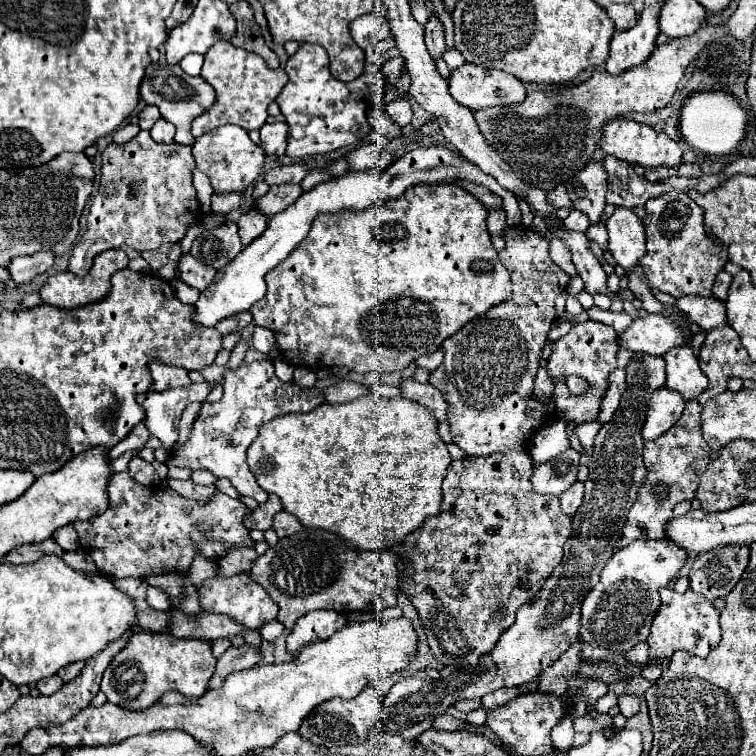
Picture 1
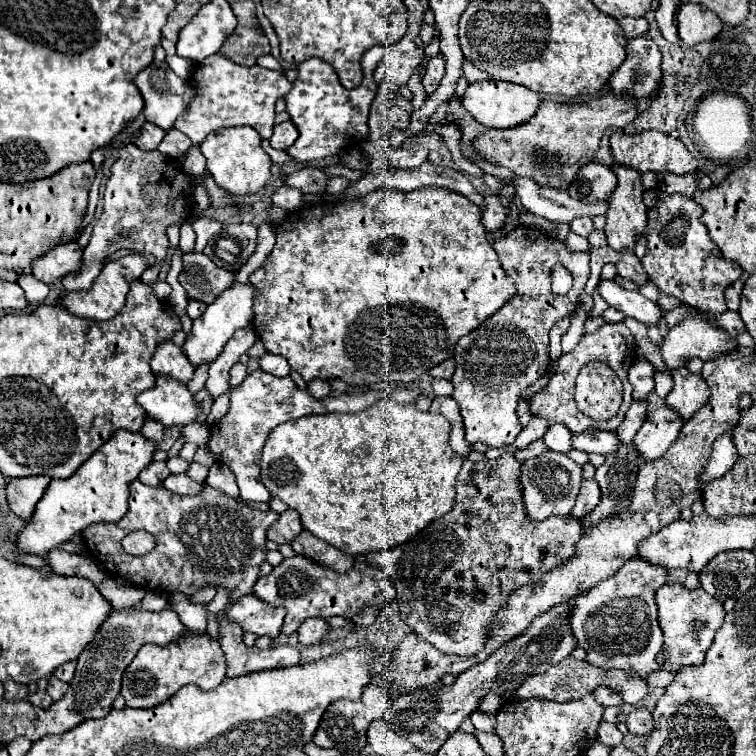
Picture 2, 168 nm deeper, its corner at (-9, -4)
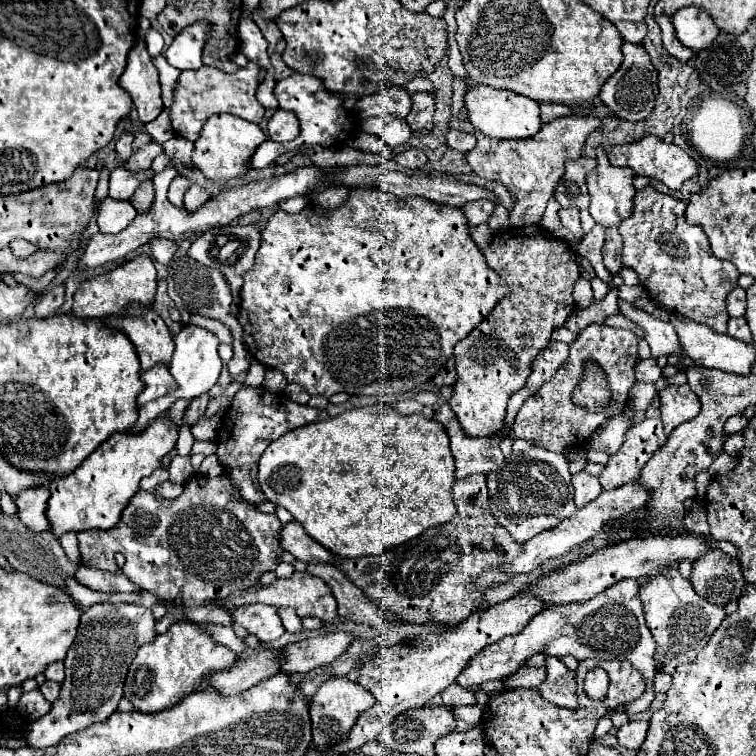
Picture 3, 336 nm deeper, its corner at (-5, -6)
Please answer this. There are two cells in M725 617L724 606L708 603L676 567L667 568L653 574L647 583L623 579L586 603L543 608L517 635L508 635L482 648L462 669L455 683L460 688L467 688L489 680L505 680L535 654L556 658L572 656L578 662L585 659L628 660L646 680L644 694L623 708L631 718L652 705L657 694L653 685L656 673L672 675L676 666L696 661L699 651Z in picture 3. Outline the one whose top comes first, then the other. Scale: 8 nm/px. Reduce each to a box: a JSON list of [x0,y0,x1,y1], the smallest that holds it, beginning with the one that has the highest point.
[[639,567,727,675],[455,579,657,718]]

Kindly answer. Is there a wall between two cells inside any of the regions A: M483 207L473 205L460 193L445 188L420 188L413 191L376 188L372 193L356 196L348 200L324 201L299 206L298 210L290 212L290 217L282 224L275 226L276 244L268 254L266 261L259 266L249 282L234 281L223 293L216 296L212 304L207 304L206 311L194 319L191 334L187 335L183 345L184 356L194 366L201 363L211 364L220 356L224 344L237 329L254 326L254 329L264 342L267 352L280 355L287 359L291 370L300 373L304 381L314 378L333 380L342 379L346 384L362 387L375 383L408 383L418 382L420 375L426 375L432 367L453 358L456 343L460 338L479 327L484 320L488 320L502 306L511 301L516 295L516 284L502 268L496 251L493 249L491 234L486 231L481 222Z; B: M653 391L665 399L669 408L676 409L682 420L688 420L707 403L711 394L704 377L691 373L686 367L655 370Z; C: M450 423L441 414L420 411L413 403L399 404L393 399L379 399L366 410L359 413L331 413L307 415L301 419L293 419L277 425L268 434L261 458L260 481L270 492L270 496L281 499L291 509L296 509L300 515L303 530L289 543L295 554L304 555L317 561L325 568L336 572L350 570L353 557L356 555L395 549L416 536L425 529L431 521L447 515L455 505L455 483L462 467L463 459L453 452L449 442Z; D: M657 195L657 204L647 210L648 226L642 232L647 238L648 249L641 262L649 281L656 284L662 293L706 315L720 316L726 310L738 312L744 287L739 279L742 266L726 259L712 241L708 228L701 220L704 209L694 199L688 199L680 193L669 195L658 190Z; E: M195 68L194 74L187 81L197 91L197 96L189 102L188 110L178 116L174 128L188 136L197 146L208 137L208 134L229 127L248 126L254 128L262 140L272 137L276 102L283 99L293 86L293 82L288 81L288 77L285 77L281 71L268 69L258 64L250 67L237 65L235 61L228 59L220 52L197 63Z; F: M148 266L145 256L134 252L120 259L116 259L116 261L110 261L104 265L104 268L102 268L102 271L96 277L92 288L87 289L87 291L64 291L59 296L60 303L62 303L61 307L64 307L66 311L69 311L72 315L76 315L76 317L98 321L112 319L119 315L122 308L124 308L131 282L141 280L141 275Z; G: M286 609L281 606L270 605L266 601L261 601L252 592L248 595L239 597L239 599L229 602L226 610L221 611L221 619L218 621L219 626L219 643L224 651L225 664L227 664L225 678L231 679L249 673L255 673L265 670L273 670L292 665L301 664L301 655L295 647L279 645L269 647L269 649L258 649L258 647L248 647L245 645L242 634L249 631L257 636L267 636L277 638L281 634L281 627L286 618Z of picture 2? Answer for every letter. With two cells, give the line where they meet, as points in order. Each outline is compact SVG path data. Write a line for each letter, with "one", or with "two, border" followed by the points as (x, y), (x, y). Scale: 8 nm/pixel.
A: two, border (249, 282), (258, 289), (253, 301), (253, 325)
B: two, border (671, 370), (670, 374), (673, 384), (665, 398)
C: two, border (303, 529), (306, 528), (315, 536), (352, 557)
D: two, border (738, 277), (723, 293), (727, 309)
E: one
F: one
G: two, border (226, 609), (226, 616), (243, 631)

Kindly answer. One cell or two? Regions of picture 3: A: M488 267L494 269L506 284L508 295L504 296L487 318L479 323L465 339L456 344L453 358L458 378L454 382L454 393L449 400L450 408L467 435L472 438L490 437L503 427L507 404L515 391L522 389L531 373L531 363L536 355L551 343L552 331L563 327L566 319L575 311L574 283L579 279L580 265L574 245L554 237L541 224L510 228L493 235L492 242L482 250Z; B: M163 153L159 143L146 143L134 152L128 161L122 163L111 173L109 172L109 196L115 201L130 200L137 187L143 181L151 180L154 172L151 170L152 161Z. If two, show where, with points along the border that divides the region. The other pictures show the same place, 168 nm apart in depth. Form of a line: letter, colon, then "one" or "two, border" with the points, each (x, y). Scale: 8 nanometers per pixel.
A: one
B: two, border (122, 166), (130, 171), (150, 170)

